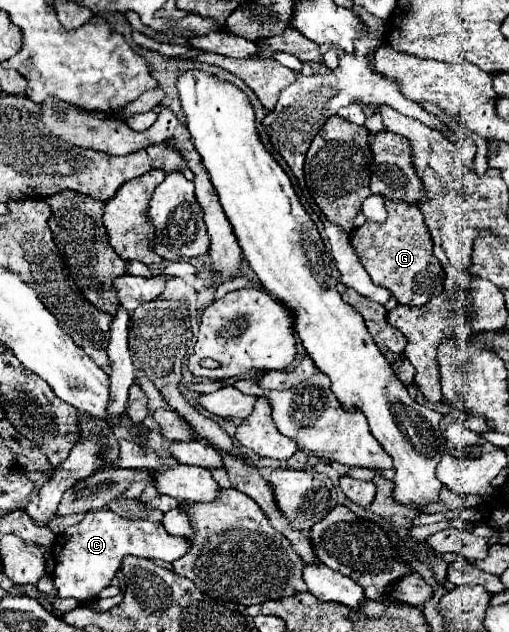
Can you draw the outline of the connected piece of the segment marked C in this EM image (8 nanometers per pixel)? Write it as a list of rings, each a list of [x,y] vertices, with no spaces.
[[[180,507],[164,513],[162,523],[150,523],[144,519],[138,521],[122,519],[110,509],[86,513],[82,523],[68,527],[62,535],[56,537],[56,543],[52,547],[52,557],[56,561],[56,573],[52,575],[56,597],[74,598],[79,602],[93,601],[104,587],[110,585],[112,577],[120,569],[122,557],[136,555],[136,557],[148,557],[172,563],[174,559],[182,557],[182,553],[188,549],[186,539],[192,539],[192,535],[194,531],[190,527],[188,515],[184,515]]]

